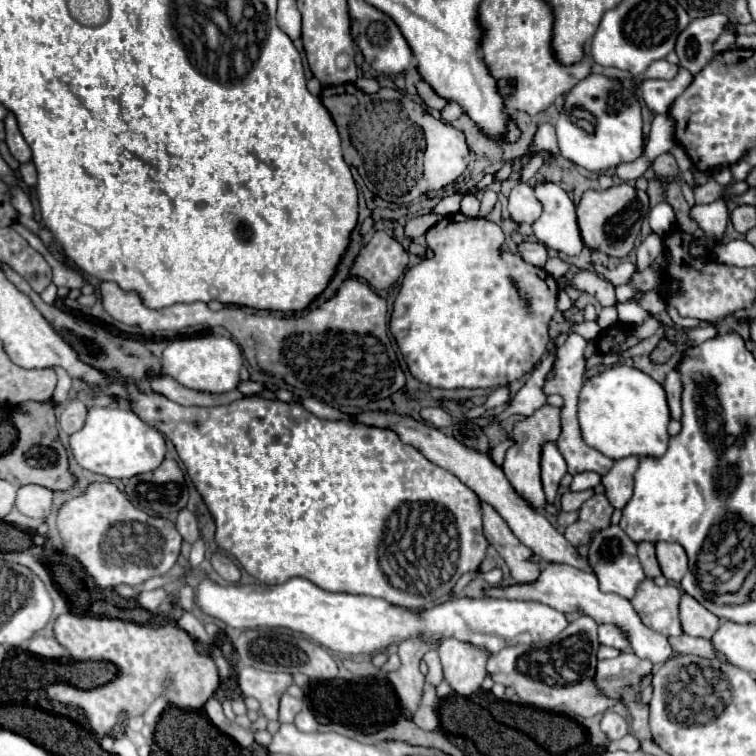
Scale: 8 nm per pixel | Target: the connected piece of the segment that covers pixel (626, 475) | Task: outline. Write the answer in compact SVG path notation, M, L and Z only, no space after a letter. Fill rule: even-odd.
M625 457L615 461L613 469L603 477L605 497L613 509L623 509L633 497L633 475L639 467L637 457Z

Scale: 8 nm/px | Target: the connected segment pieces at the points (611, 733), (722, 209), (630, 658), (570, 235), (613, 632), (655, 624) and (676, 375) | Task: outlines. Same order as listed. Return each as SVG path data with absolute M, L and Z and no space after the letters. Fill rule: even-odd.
M607 711L601 721L601 729L609 739L623 739L629 733L629 721L619 713Z
M715 201L709 205L695 205L691 209L691 217L699 223L699 227L705 233L705 239L709 243L717 243L719 239L723 239L725 233L725 225L729 219L729 211L725 201Z
M619 653L619 657L615 659L607 659L607 661L599 661L597 663L597 669L595 669L595 687L605 695L605 697L611 697L615 701L619 701L621 705L625 705L627 713L629 713L629 719L631 719L631 731L633 735L643 741L643 739L651 739L651 733L649 733L649 725L647 725L647 719L649 719L649 705L641 701L639 697L639 687L641 687L641 681L651 675L653 671L653 663L651 661L645 661L645 659L639 659L635 653Z
M551 181L537 183L535 197L543 203L541 217L533 223L533 233L549 249L577 255L583 249L583 241L577 227L575 205L571 197ZM569 239L569 241L567 241Z
M599 625L599 641L603 645L615 647L619 651L627 651L629 645L631 645L629 639L627 639L627 635L617 625Z
M645 579L631 603L649 629L661 635L679 637L683 633L679 623L679 601L681 591L677 587L657 587L651 579Z
M675 369L667 375L665 381L665 391L667 391L667 401L669 401L669 409L671 409L671 417L679 419L681 417L681 393L683 393L683 381L681 381L681 373Z

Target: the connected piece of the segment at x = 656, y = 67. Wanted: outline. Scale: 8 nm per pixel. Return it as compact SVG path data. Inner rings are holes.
M665 59L655 61L653 65L649 65L649 69L645 71L645 77L653 77L653 79L673 79L679 73L679 65L673 65Z

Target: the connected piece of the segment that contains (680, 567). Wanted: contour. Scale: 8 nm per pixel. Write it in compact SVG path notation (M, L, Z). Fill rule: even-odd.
M659 541L657 543L657 561L661 565L663 575L669 581L679 583L683 579L683 575L687 573L687 553L679 543Z

